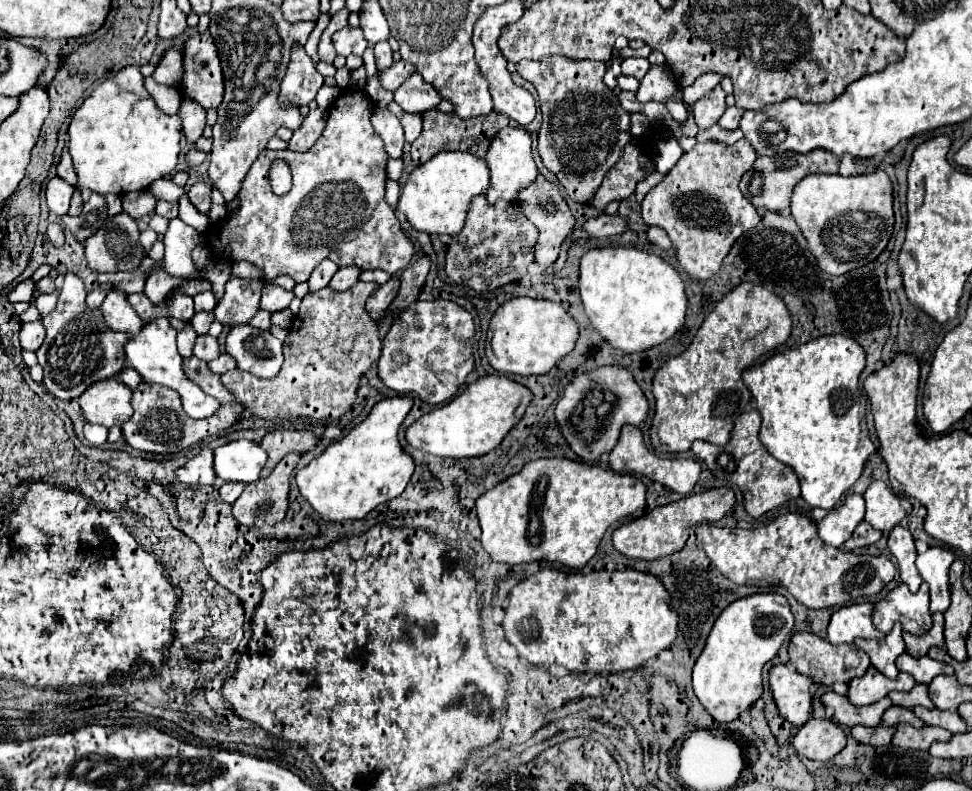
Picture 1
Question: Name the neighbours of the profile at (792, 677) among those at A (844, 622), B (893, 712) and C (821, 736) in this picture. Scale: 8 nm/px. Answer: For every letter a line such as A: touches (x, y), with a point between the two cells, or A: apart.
A: apart
B: apart
C: touches (803, 723)

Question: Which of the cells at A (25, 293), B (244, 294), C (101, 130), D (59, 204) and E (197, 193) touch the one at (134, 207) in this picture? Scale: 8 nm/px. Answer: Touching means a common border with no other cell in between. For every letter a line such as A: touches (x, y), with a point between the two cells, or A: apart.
A: apart
B: apart
C: touches (133, 191)
D: apart
E: apart

